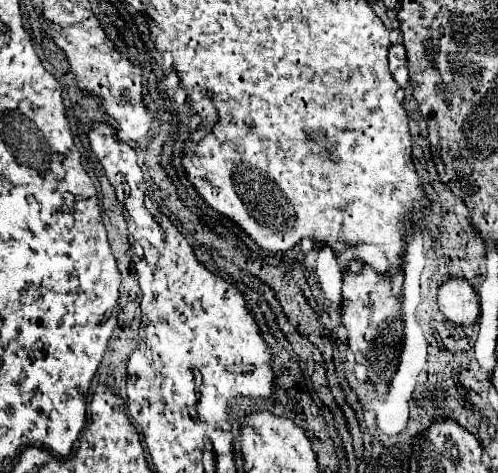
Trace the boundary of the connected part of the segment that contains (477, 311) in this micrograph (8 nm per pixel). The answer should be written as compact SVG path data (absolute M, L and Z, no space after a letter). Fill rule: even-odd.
M453 279L439 287L439 311L455 327L473 327L481 315L481 305L475 289L465 279Z

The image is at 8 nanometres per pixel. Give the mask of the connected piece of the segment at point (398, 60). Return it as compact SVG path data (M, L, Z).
M395 43L389 49L389 69L391 69L391 73L401 65L405 65L405 47L401 43Z

